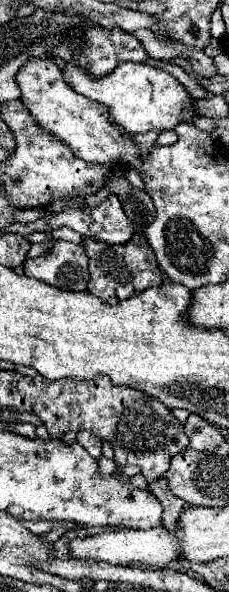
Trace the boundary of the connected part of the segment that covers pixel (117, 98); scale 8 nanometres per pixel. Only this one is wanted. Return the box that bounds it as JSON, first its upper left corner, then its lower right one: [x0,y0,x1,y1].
[61,62,193,134]

